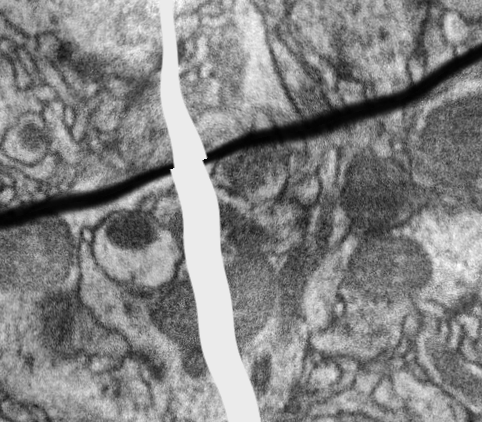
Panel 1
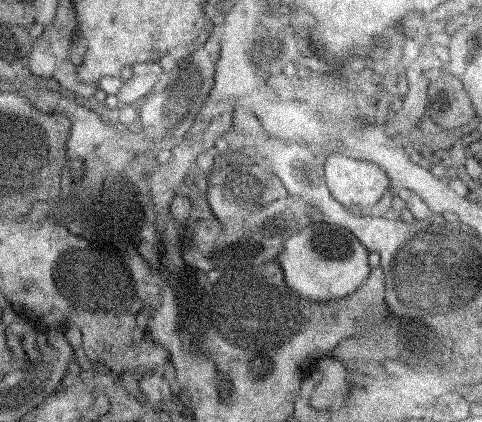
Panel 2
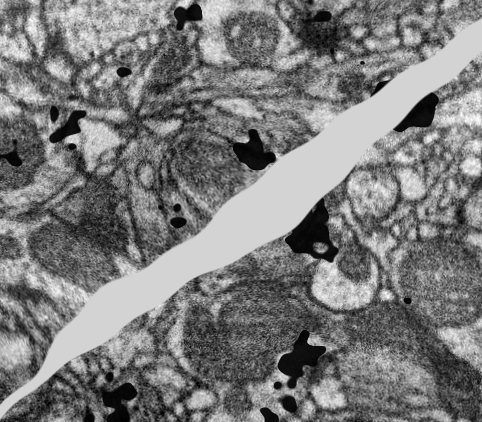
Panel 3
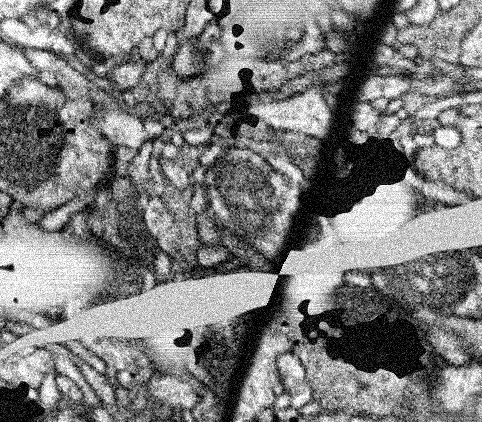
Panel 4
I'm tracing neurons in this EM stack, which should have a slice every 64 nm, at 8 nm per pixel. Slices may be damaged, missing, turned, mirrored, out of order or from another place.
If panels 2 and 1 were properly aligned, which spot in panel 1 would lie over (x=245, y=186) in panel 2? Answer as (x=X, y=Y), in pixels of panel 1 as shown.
(x=251, y=167)

